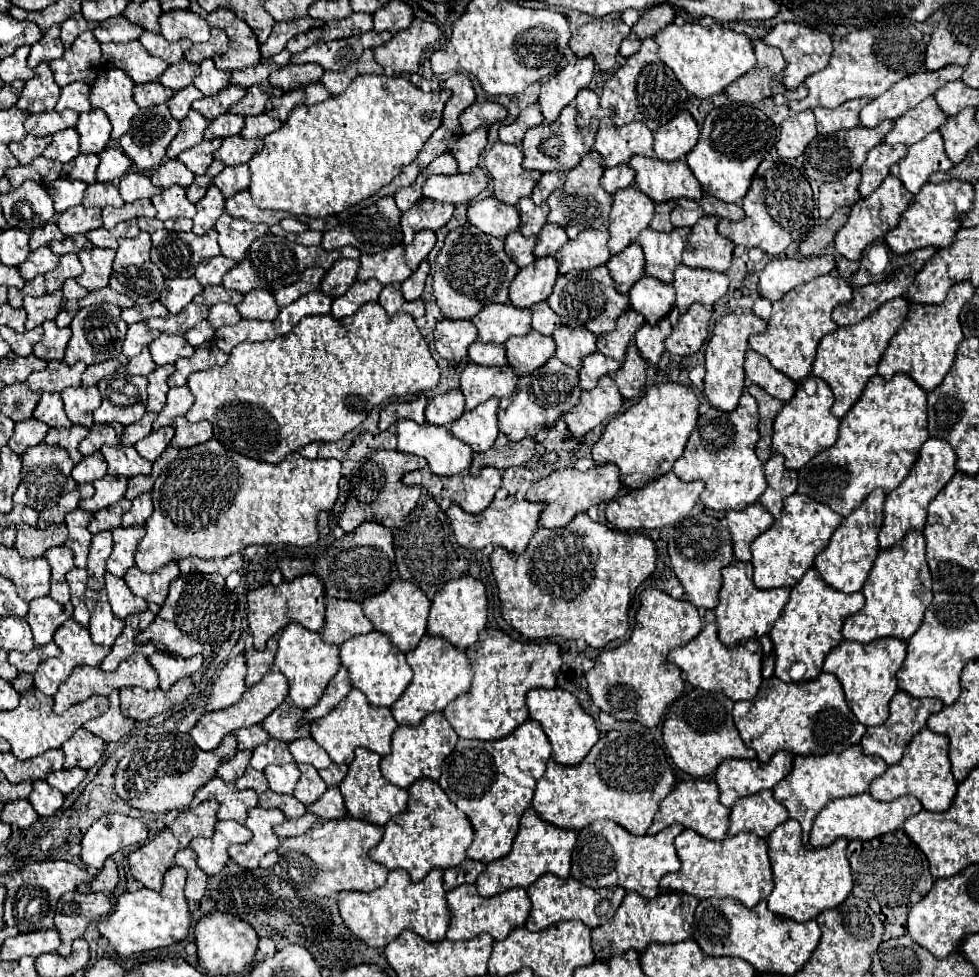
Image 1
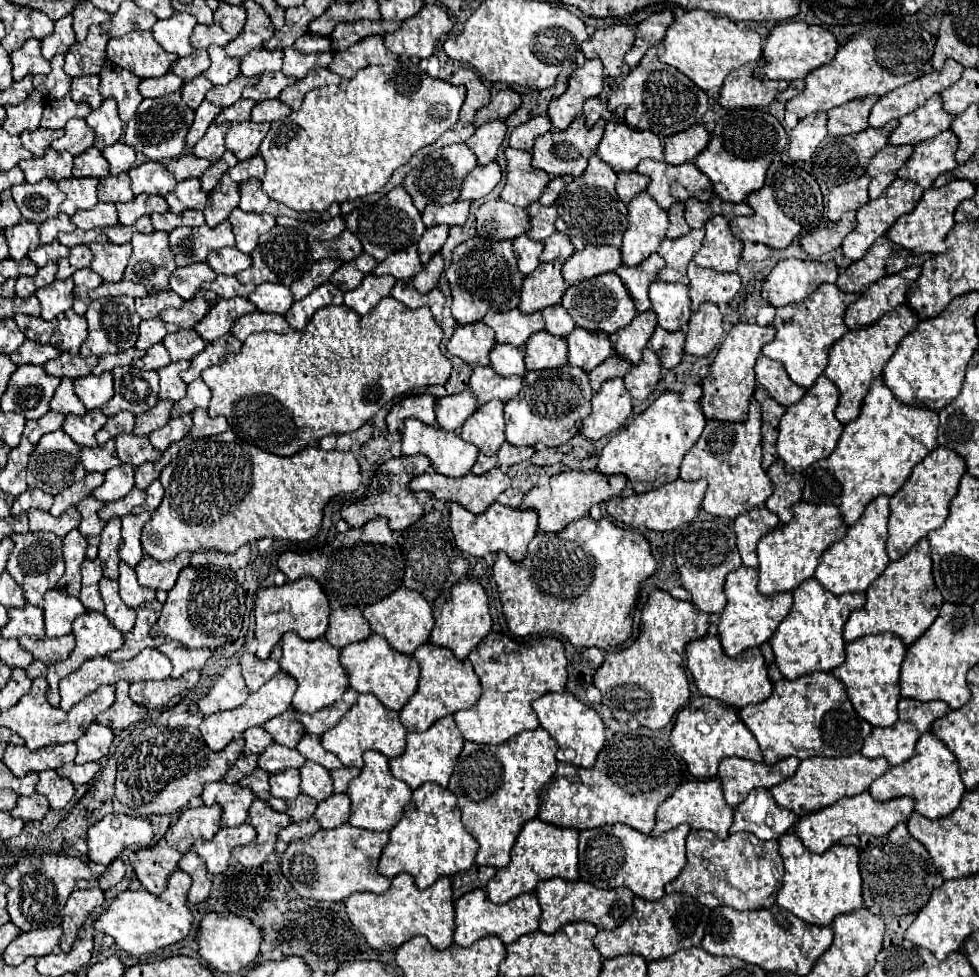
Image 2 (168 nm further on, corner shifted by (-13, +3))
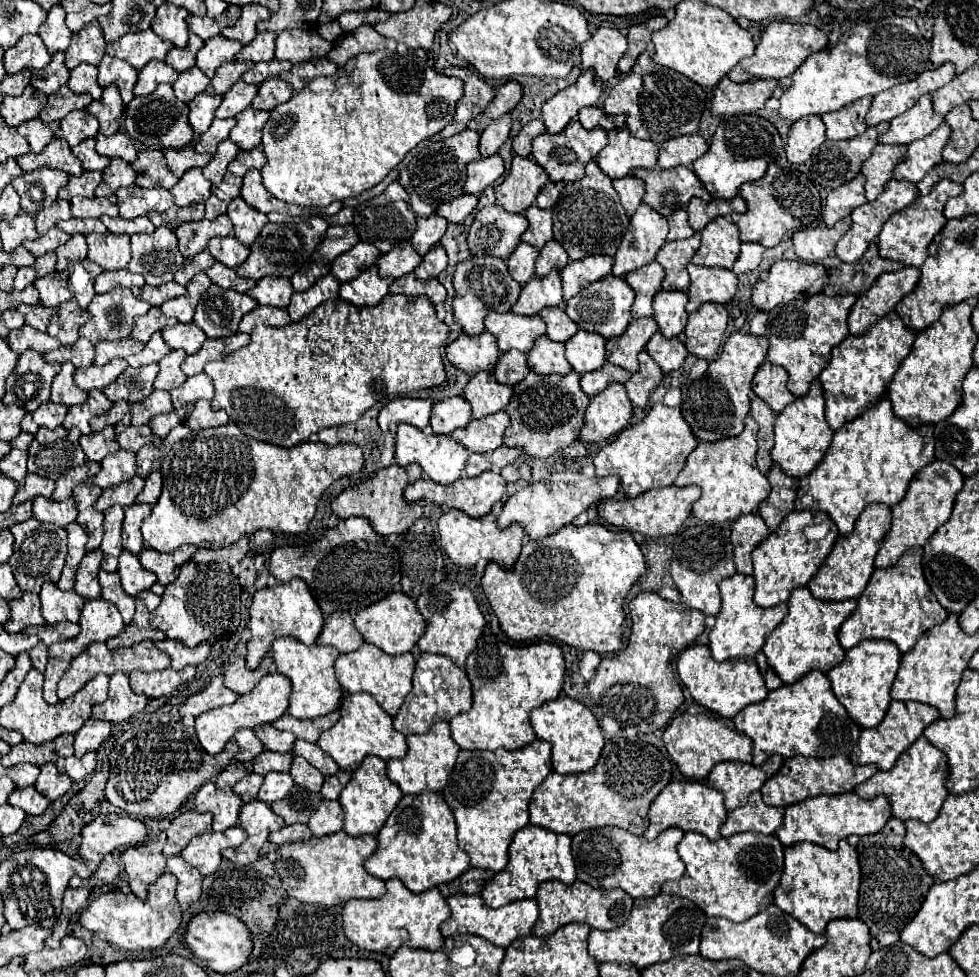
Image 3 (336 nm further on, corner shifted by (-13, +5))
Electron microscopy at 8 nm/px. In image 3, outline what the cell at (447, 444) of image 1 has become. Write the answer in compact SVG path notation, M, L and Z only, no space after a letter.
M399 424L397 436L395 436L395 458L397 458L399 466L419 462L419 466L423 468L423 474L427 478L431 478L439 484L451 484L463 476L469 452L467 452L467 448L463 448L463 444L455 442L451 436L419 430L409 424Z

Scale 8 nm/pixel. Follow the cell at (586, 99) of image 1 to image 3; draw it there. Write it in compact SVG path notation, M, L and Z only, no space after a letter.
M589 106L589 108L581 108L579 110L579 122L583 124L583 127L587 130L593 129L598 126L601 116L605 112L599 108L599 106Z

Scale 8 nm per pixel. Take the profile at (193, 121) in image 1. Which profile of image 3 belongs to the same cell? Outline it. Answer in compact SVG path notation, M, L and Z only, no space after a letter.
M199 94L189 102L189 124L193 128L195 134L203 134L211 122L213 122L213 114L217 110L217 106L221 104L219 94Z

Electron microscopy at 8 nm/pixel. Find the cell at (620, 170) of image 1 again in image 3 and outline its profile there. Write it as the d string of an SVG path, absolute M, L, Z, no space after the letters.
M629 174L625 178L613 180L613 188L619 192L621 204L623 204L625 212L631 216L637 210L637 206L641 204L641 198L645 194L645 182Z

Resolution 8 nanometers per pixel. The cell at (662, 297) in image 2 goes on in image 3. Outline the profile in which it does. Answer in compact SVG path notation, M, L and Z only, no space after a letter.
M659 290L653 300L653 318L665 338L675 338L687 324L687 294L679 290Z

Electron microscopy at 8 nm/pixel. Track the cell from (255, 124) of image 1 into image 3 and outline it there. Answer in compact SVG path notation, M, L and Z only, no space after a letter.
M267 78L267 82L263 82L263 86L259 86L259 92L253 100L253 108L255 110L275 110L279 104L287 102L293 96L291 86L287 86L287 82L283 82L281 78Z

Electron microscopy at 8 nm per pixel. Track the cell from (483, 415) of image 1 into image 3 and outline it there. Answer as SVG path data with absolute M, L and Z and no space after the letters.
M505 410L487 414L479 420L471 420L465 428L455 430L451 436L457 438L469 452L493 452L503 444L503 432L509 426Z

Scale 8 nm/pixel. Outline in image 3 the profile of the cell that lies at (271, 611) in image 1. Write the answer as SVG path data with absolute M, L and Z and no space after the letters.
M295 578L285 584L277 584L273 588L263 588L253 594L251 606L251 620L249 620L251 640L247 642L247 666L257 668L261 658L271 650L271 644L279 636L293 636L303 644L311 646L317 642L319 632L323 630L323 612L315 602L313 594L309 592L307 582Z

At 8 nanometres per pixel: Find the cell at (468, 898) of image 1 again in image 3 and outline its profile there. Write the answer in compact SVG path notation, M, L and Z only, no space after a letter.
M455 894L447 898L447 904L451 908L451 916L449 920L443 922L441 926L441 934L447 936L463 936L463 934L475 934L481 936L485 940L489 940L495 946L507 948L513 940L531 934L535 922L537 922L537 914L539 914L539 906L535 902L535 898L531 900L517 900L511 904L505 904L503 908L489 908L483 898L479 894L471 896L471 894Z

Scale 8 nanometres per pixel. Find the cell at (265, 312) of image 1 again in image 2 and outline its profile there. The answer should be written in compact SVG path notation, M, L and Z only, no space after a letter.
M259 284L251 294L249 300L257 306L261 312L275 312L275 314L285 314L287 308L293 304L291 290L283 284Z

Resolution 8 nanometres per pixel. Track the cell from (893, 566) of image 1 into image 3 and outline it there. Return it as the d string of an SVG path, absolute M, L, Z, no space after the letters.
M921 546L909 548L895 566L877 568L871 574L865 592L857 600L855 612L843 622L839 630L839 642L845 650L853 648L857 642L865 638L879 638L895 642L901 652L909 652L923 632L927 632L931 626L947 618L949 612L937 602L935 594L925 582L921 556L923 556Z

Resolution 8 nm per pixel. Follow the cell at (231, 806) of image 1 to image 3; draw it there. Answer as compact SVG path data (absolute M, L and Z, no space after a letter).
M207 782L195 794L195 810L213 814L213 830L221 832L239 822L243 800L231 788L217 788Z

